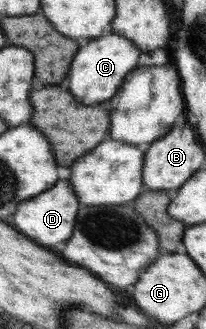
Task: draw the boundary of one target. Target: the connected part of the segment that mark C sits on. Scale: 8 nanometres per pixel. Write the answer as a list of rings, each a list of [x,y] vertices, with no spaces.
[[[110,34],[83,42],[78,54],[70,63],[68,91],[79,103],[86,106],[101,104],[113,98],[126,81],[126,75],[137,67],[139,55],[141,51],[135,48],[135,43],[119,35]]]

